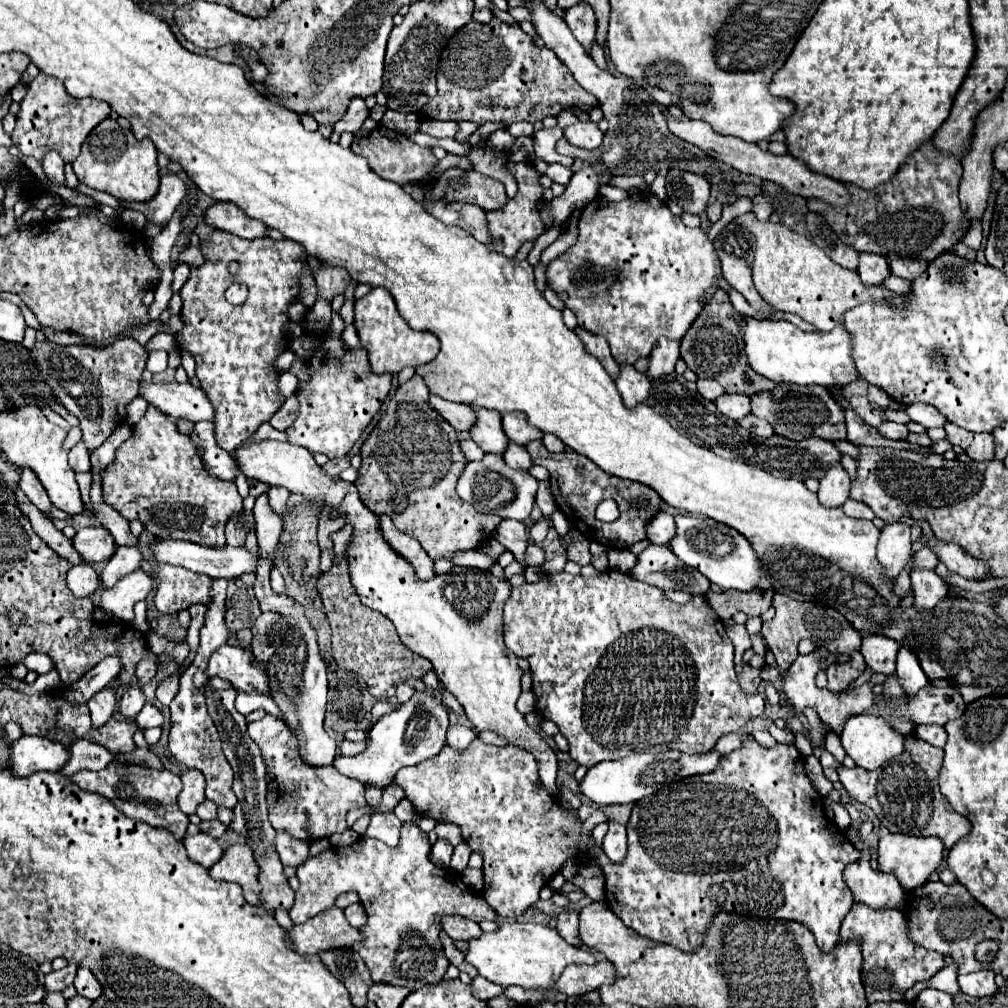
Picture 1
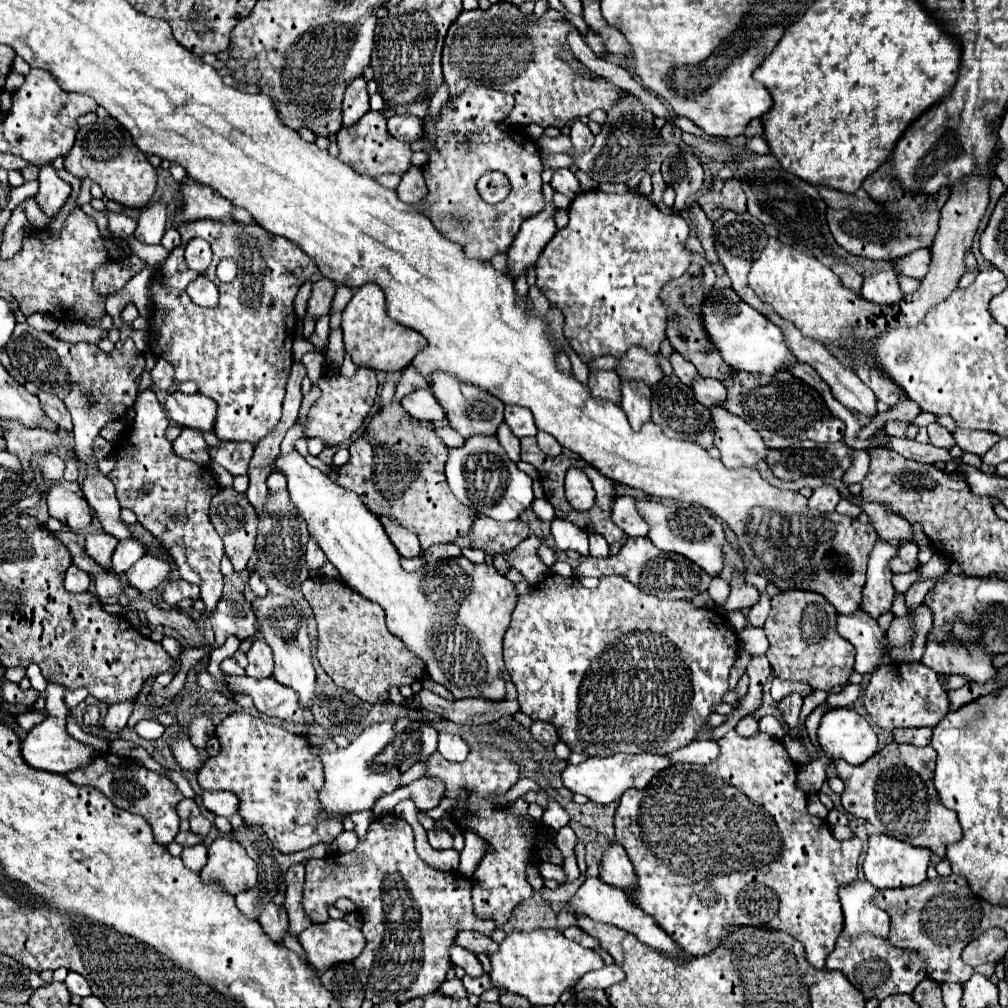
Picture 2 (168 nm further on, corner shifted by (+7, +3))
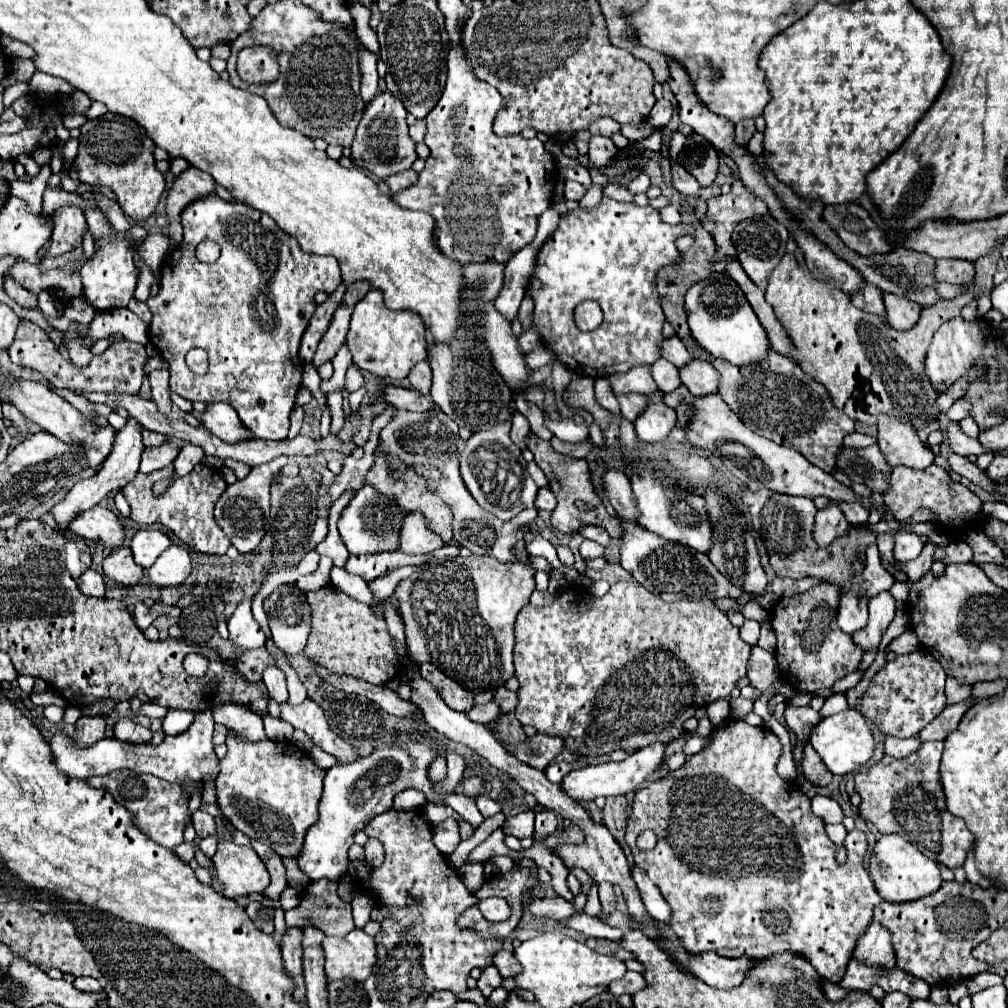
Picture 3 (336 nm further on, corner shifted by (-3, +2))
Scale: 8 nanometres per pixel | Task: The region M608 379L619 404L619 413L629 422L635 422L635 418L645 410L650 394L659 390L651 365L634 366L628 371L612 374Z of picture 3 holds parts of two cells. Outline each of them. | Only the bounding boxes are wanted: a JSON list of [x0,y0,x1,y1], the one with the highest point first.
[[608,365,659,397],[616,393,648,422]]

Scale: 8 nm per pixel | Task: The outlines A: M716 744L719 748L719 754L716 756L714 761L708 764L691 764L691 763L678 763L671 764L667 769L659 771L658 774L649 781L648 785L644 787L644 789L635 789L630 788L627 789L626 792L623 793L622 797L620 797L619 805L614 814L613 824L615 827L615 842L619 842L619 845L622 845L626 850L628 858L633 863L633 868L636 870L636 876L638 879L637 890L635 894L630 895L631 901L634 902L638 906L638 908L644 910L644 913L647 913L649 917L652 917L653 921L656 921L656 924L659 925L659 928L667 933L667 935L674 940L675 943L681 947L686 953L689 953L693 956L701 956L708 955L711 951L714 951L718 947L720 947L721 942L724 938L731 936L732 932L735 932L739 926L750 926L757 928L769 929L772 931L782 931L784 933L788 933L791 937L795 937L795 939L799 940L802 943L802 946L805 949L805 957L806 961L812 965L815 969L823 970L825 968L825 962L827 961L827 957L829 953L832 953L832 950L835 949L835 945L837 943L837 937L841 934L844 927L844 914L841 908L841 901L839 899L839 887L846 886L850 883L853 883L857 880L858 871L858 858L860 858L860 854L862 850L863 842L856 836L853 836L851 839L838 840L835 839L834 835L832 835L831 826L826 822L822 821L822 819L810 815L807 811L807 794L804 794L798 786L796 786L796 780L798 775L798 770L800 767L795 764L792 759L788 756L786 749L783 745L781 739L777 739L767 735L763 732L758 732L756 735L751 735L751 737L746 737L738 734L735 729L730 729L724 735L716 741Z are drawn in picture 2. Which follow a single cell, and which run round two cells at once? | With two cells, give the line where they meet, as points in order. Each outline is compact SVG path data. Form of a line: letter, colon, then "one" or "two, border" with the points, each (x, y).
A: one

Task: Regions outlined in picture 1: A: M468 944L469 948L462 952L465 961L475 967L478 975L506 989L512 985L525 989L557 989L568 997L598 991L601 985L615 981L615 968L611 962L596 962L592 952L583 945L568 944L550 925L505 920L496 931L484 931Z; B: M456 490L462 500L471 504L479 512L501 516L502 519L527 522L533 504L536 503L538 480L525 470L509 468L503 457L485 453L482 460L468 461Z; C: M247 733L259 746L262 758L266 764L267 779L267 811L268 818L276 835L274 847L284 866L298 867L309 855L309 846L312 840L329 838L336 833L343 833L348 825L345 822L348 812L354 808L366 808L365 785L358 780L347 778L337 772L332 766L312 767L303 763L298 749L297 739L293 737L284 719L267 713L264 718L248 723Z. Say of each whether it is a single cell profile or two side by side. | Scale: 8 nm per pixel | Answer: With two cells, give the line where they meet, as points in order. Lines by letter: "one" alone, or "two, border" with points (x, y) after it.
A: two, border (596, 962), (569, 963), (556, 979), (554, 983), (555, 988)
B: one
C: two, border (276, 831), (286, 830), (296, 838), (304, 839), (308, 843)

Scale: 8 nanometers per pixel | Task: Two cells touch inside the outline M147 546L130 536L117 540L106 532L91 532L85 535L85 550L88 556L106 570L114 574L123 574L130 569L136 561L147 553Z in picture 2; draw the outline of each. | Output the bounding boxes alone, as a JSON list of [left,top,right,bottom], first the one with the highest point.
[[85,532,119,570],[112,536,148,574]]

